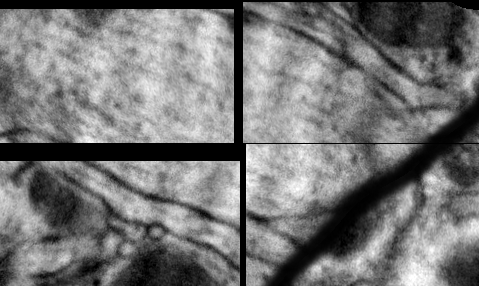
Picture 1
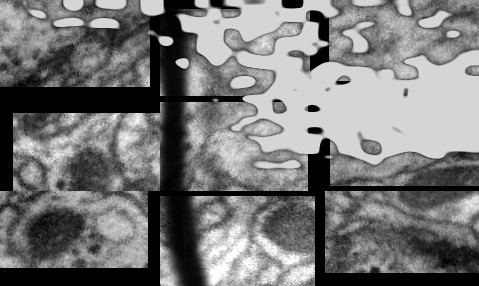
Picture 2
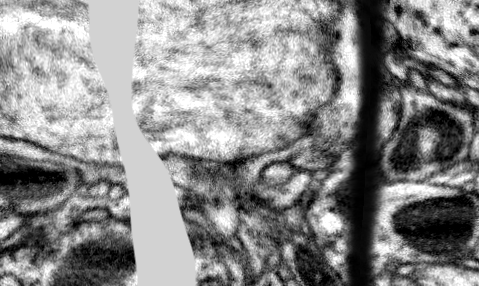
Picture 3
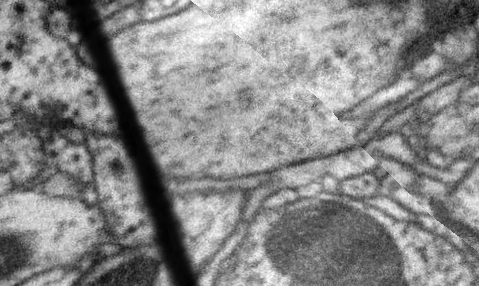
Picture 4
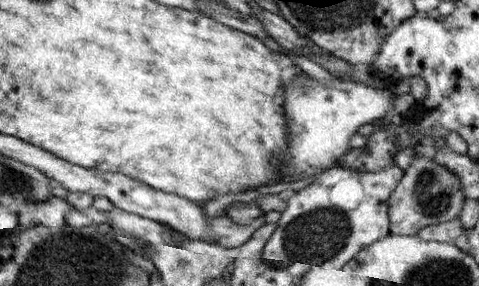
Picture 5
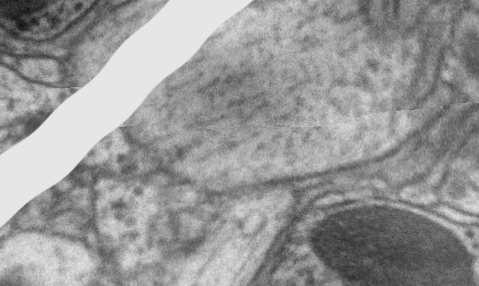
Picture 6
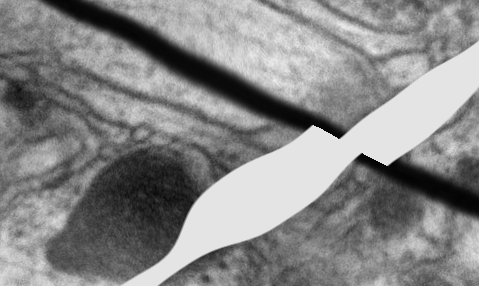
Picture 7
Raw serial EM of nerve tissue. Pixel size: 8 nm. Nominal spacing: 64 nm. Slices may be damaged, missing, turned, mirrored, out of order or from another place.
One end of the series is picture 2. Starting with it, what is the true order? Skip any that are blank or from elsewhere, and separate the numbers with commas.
2, 3, 5, 1, 7, 4, 6

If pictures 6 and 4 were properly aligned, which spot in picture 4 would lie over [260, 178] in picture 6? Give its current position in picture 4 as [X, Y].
[207, 173]

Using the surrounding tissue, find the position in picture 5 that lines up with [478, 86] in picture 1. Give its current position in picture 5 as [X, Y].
[407, 58]

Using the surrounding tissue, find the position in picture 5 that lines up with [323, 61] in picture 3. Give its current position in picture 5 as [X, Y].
[265, 108]

